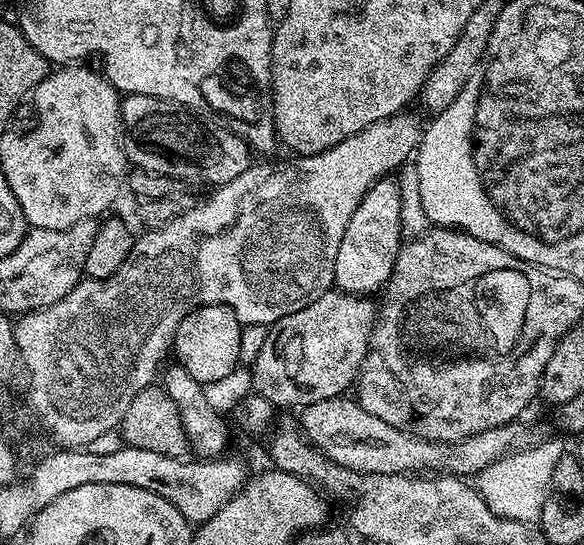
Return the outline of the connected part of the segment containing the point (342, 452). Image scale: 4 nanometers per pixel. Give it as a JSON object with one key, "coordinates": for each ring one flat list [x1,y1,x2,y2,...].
{"coordinates":[[347,395,335,396,306,406,299,413,298,428,304,439,319,448,323,456,355,472,391,476,447,474,475,478,483,468,491,468,503,456,531,448,542,440,539,430,532,424,523,424,520,418,490,430,482,430,464,440,424,440,405,432,403,428,390,426,390,422,382,422,382,418,374,418,370,410,361,406,359,399,348,399]]}

